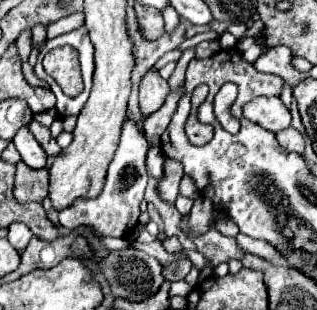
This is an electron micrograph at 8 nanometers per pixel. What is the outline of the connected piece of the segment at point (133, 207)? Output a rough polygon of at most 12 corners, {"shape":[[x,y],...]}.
{"shape":[[122,128],[102,194],[58,214],[70,231],[124,236],[138,224],[148,138]]}

